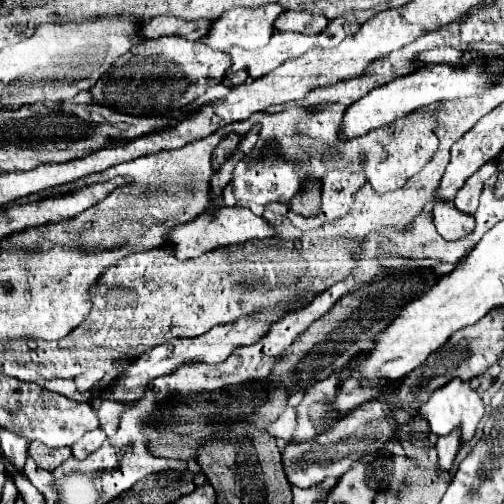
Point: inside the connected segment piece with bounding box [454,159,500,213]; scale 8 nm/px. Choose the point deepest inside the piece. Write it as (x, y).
(466, 199)

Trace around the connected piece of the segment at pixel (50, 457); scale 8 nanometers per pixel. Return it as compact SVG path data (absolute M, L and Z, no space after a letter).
M34 441L34 443L30 443L30 447L28 447L28 455L36 461L38 467L52 471L52 469L56 469L60 463L64 463L64 461L72 455L72 451L70 451L70 449L48 449L48 447L40 445L38 441Z

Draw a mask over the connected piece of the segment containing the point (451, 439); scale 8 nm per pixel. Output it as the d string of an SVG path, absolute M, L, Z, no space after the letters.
M458 429L436 439L436 451L438 451L440 469L448 471L452 467L456 455L458 455L458 449L460 449L460 431Z

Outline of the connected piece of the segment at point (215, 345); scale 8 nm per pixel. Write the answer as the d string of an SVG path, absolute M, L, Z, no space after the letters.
M272 309L272 311L264 311L260 315L254 315L254 317L246 317L246 319L240 319L236 323L228 323L228 325L218 325L214 329L210 329L208 333L204 335L198 335L198 337L172 337L170 341L146 351L144 355L140 355L136 359L136 363L132 363L126 373L122 375L122 379L112 387L108 389L102 399L112 399L112 401L134 401L134 399L140 399L144 395L144 385L158 377L158 375L164 375L164 373L170 373L172 369L176 369L180 363L184 361L204 361L204 363L220 363L224 361L224 357L228 357L236 347L240 345L250 345L254 343L258 337L262 337L270 323L276 321L278 317L282 317L284 311L280 309Z

